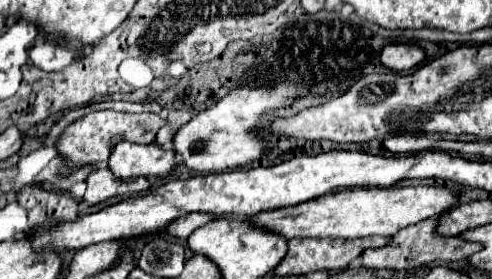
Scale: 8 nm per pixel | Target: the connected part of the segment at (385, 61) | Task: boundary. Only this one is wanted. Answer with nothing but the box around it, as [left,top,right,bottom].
[380,44,424,72]

